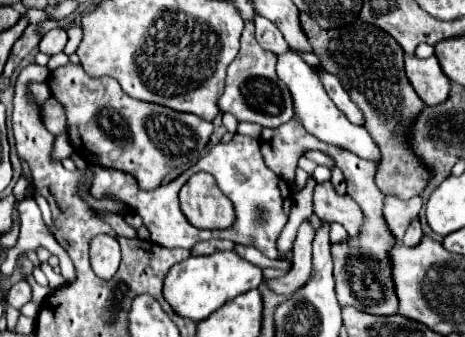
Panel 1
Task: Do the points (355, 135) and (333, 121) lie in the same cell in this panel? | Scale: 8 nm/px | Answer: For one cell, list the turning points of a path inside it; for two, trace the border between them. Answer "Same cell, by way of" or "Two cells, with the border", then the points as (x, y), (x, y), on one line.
Same cell, by way of (344, 132)

